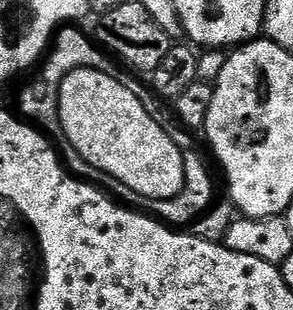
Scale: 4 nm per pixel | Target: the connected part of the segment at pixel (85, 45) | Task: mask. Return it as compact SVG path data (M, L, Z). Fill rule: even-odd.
M68 24L56 31L54 41L51 43L42 65L31 75L33 78L20 90L19 117L43 131L54 143L57 151L60 152L69 149L68 138L65 136L64 129L60 123L60 89L62 88L62 80L66 80L66 76L75 70L100 70L103 74L111 75L117 73L115 66L117 63L111 57L106 56L105 51L93 39L92 43L82 31L75 30L76 28L75 25Z

